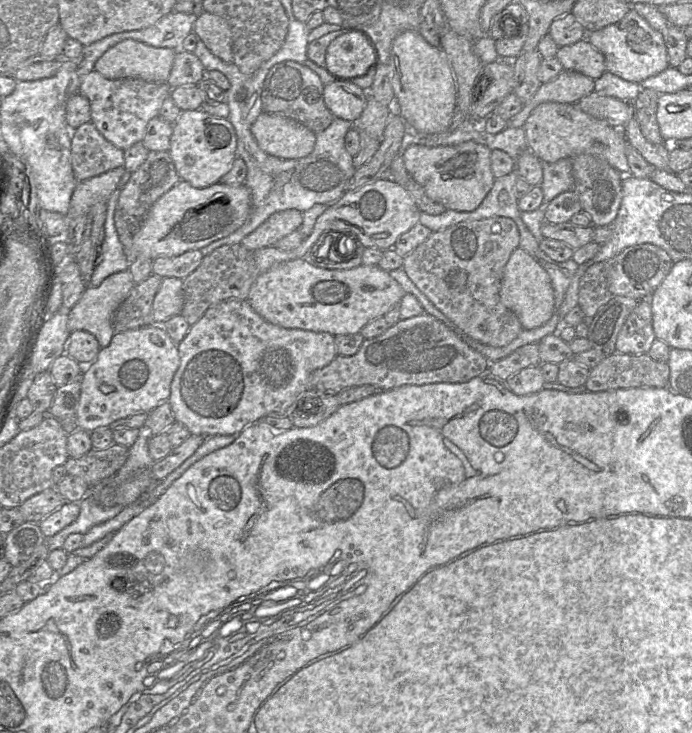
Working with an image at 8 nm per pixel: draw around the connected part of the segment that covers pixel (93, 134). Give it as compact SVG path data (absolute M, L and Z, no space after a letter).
M92 122L72 130L71 165L77 182L124 166L124 150L108 142Z

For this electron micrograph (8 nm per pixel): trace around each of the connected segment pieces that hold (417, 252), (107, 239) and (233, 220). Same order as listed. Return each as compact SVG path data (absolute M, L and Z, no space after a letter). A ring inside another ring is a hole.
M493 217L478 221L461 222L443 231L431 233L426 241L424 241L421 245L419 245L416 249L414 249L411 253L404 257L402 268L404 269L410 280L427 297L427 299L457 327L464 331L464 333L466 333L469 337L482 344L486 344L492 347L505 347L510 344L514 339L516 339L523 330L518 317L503 305L500 298L501 281L503 278L504 268L511 254L519 247L519 242L520 235L517 225L510 218ZM452 271L464 271L467 274L467 285L464 290L457 290L451 287L451 278L449 274Z
M125 171L116 189L107 201L104 238L99 247L98 261L89 284L93 287L99 286L106 277L129 269L130 259L126 255L125 249L119 240L114 215L120 193L129 181L130 176L131 173Z
M180 180L162 195L149 209L146 218L133 238L133 255L156 259L174 257L191 250L200 250L225 238L239 229L251 211L251 194L243 184L229 186L220 182L207 188L195 188Z

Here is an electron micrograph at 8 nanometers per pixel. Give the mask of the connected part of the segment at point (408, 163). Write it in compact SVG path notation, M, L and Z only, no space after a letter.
M474 141L442 147L411 145L403 154L403 162L410 176L432 201L442 204L446 210L472 212L482 203L495 181L491 151L485 144Z

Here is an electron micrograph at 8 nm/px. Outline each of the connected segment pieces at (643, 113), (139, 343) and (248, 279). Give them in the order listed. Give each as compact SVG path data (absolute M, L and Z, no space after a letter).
M642 89L633 102L641 132L645 139L653 144L664 143L656 119L659 96L660 94L652 89Z
M150 324L115 332L107 347L100 347L96 359L83 367L76 412L78 427L91 433L98 427L138 413L149 413L168 400L171 382L180 366L177 344L163 325Z
M224 245L205 256L198 268L183 279L184 306L181 315L192 326L212 306L226 300L247 300L250 289L261 273L254 251L243 245Z

